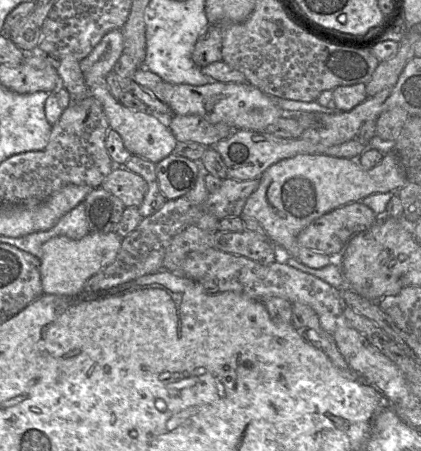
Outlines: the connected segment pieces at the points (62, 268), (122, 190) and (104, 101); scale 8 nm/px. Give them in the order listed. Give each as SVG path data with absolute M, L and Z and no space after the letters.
M116 231L108 233L89 232L81 239L66 236L53 237L42 246L40 275L43 294L76 296L84 289L86 282L116 258L123 237Z
M119 166L113 168L100 187L121 200L127 208L138 208L148 191L148 185L140 175Z
M106 77L98 79L97 82L90 86L89 91L90 95L100 102L110 128L115 130L121 136L125 148L131 153L131 155L139 156L157 164L173 153L177 140L169 129L168 122L158 118L150 111L136 112L123 106L110 93L106 83Z

